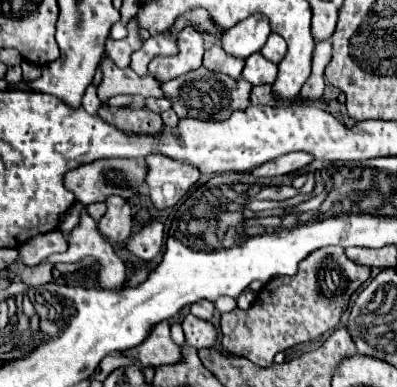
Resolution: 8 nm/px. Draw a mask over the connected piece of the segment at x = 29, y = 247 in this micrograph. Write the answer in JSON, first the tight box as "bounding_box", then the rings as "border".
{"bounding_box":[20,229,68,265],"border":[[[58,229],[44,233],[44,235],[36,235],[36,237],[32,237],[32,241],[26,241],[24,245],[20,245],[22,263],[26,263],[26,265],[38,265],[48,255],[66,253],[66,249],[68,249],[66,235]]]}

